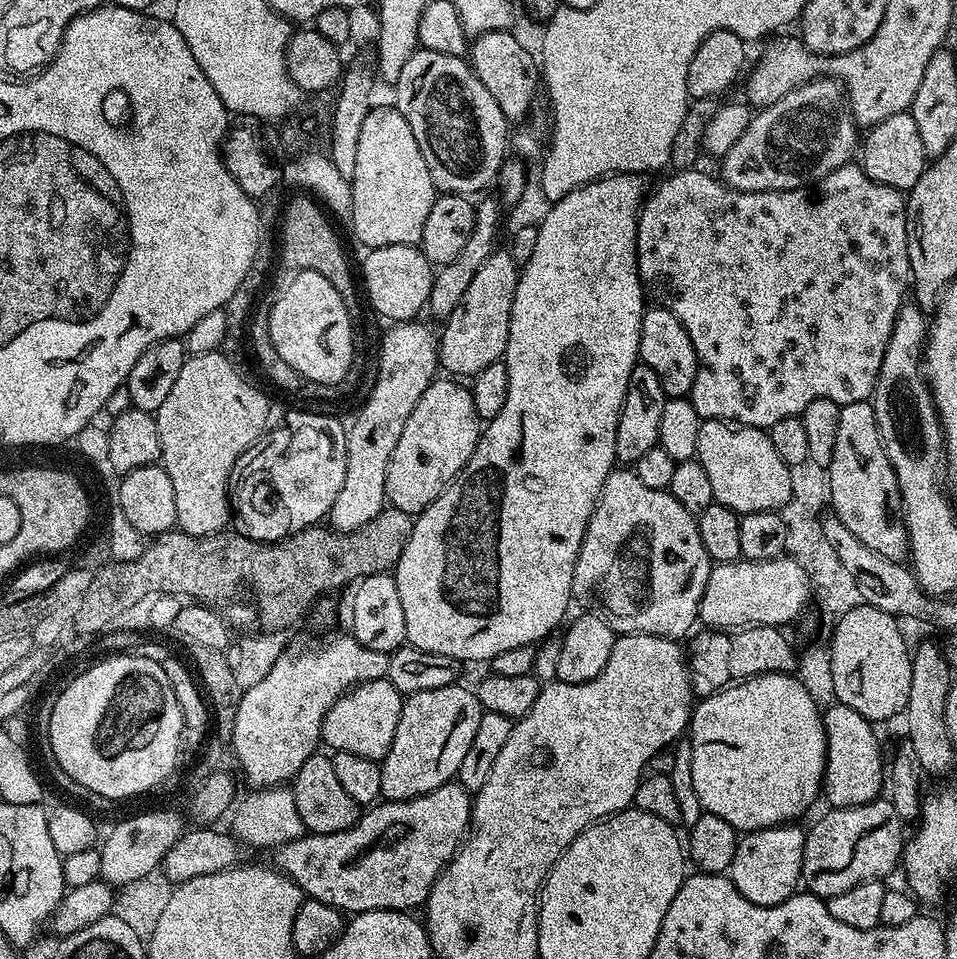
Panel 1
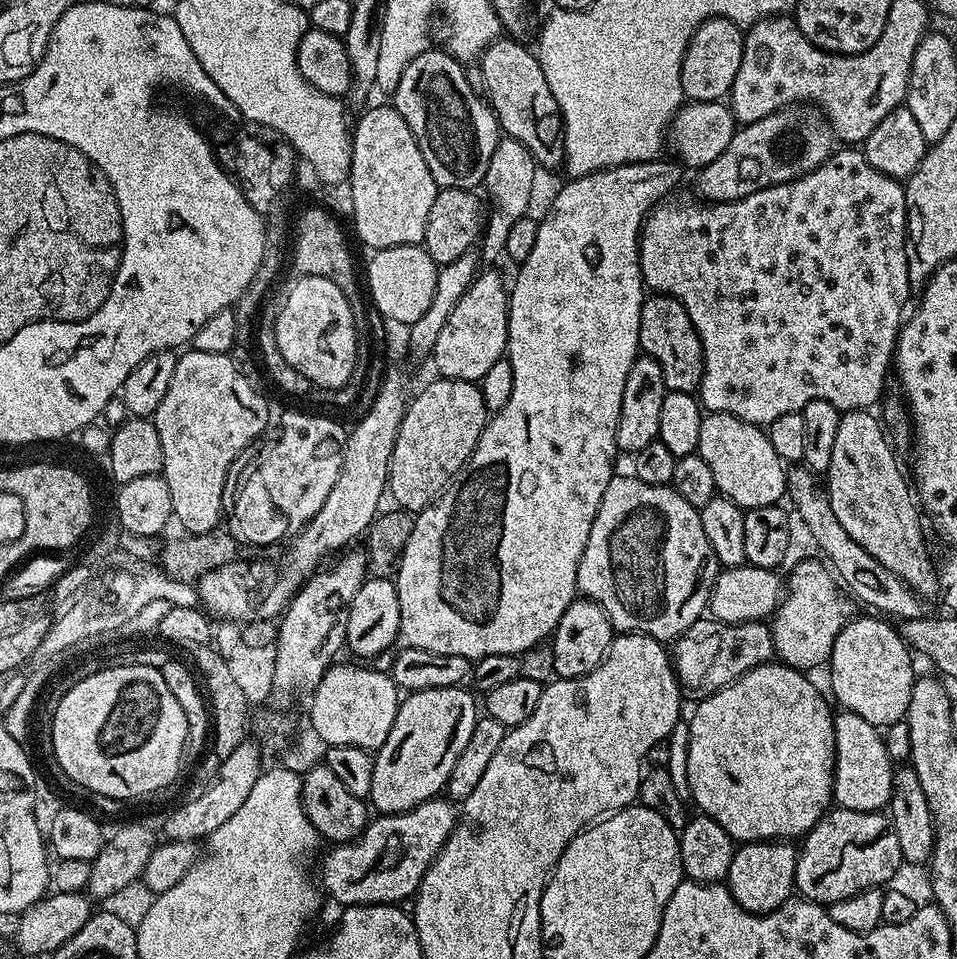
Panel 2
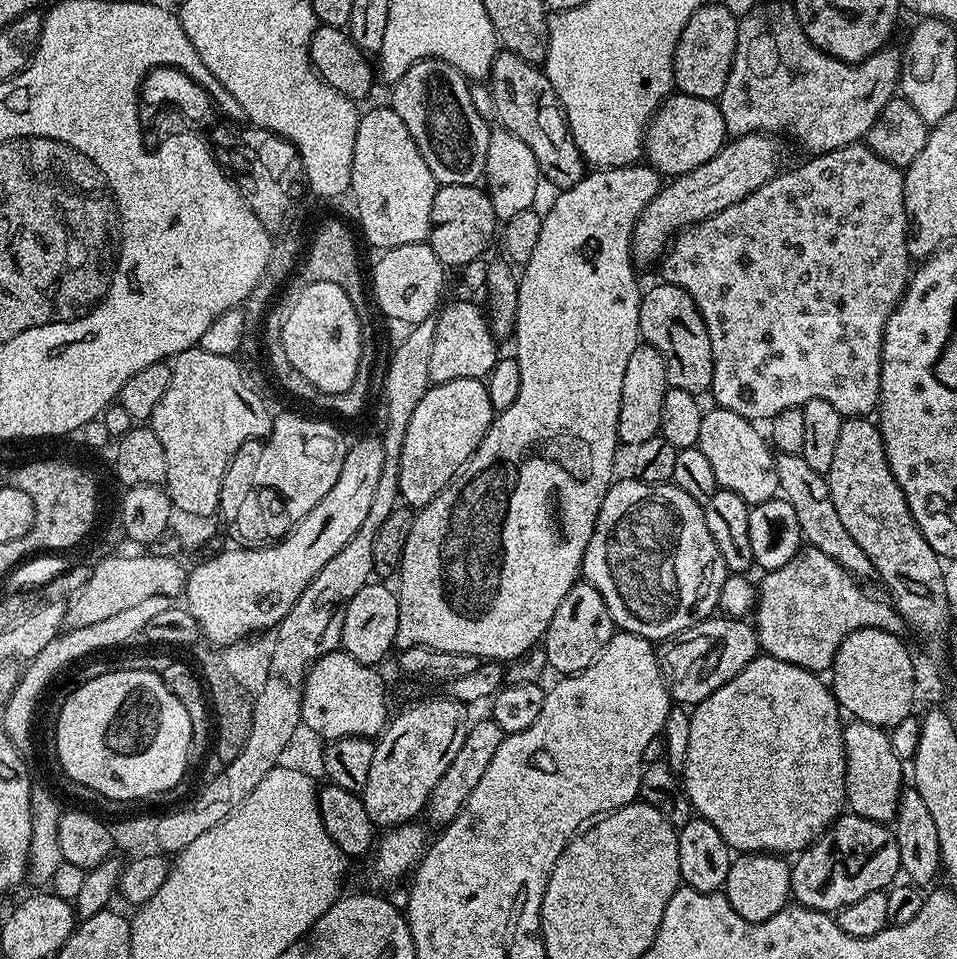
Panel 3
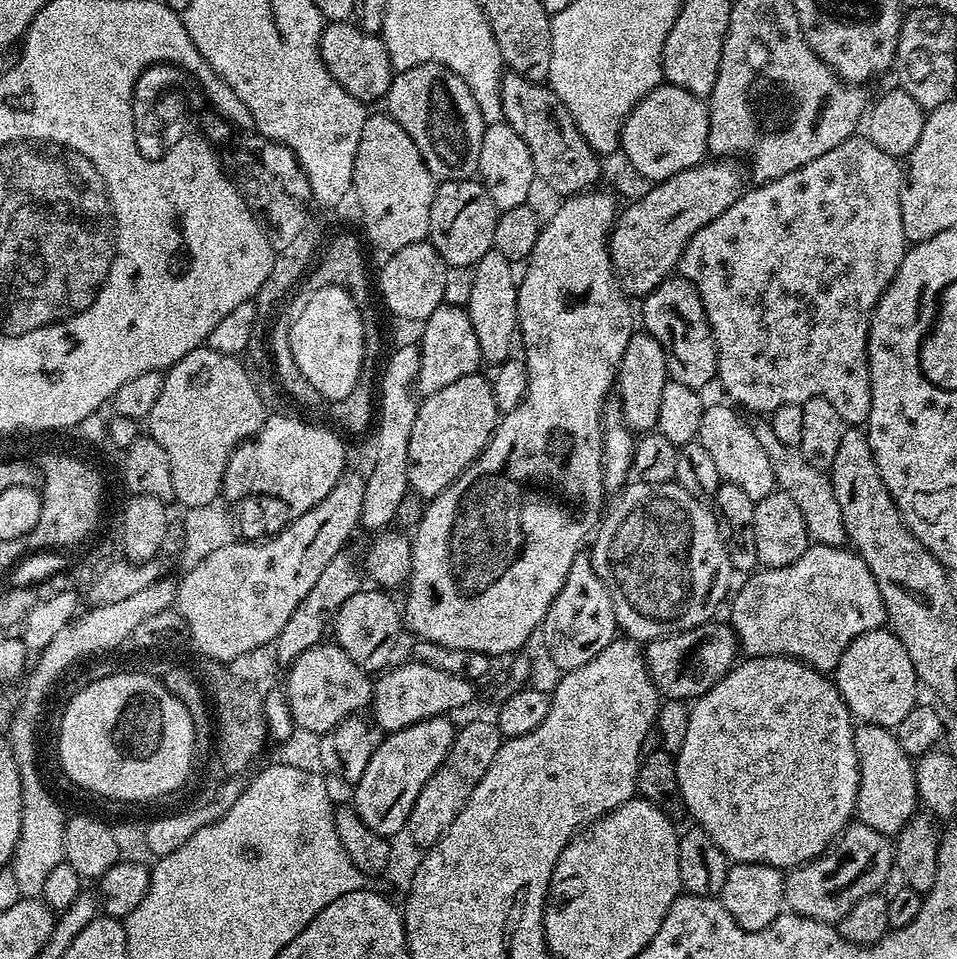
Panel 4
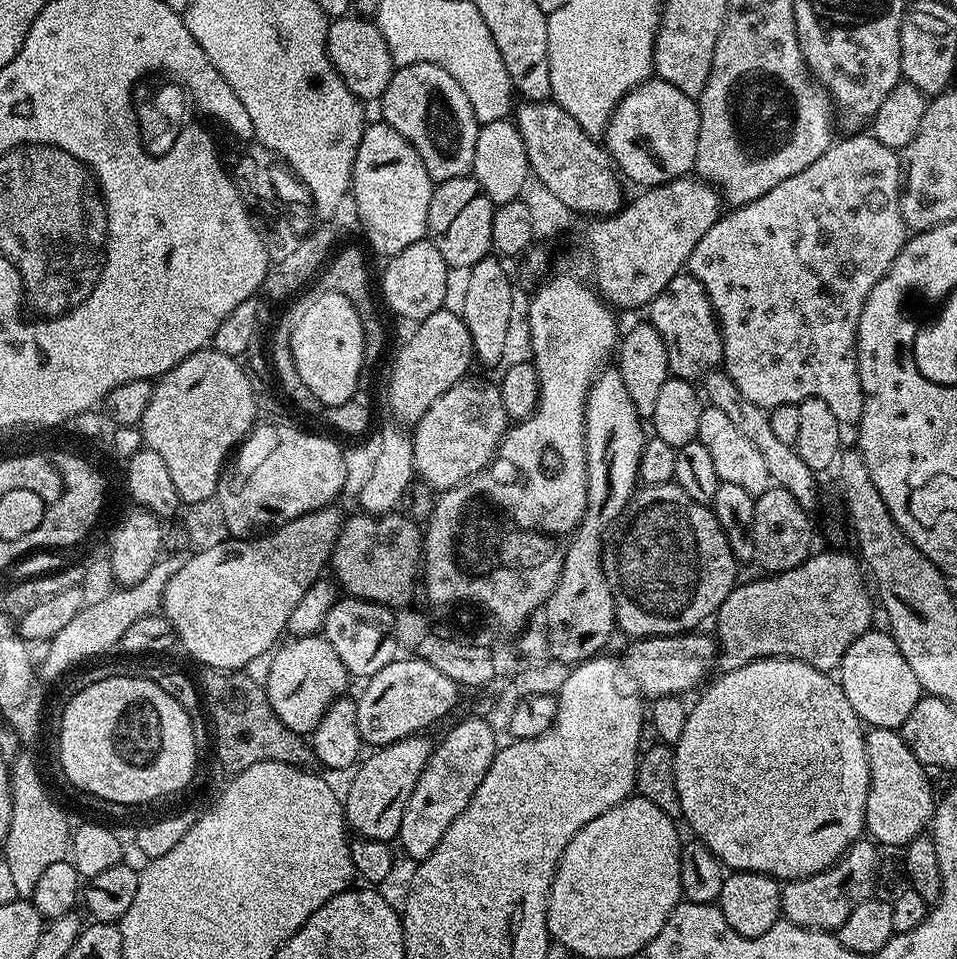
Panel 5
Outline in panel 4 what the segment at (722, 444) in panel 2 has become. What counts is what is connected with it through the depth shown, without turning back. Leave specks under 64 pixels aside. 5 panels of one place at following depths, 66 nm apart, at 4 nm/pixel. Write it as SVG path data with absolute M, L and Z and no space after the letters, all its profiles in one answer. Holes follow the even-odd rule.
M709 403L705 407L696 439L702 446L706 446L723 483L739 486L745 494L750 494L754 501L766 498L771 492L777 491L774 466L770 466L766 450L762 450L758 438L754 438L752 424L744 421L745 417L735 407L724 404Z

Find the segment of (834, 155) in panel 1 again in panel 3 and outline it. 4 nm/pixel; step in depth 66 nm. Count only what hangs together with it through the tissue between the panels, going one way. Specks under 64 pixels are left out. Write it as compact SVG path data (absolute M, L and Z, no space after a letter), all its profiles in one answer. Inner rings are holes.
M762 132L729 139L710 162L702 162L702 166L686 174L671 177L636 221L632 230L633 261L637 265L655 265L677 232L726 210L726 206L734 206L734 202L742 202L742 198L773 180L781 171L780 159L784 156L776 140L779 139L775 135Z

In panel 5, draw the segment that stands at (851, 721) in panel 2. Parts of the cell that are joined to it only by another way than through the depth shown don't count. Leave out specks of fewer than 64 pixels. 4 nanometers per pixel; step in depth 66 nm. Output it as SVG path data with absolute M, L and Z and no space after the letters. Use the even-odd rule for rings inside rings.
M869 727L864 741L870 766L870 790L866 794L864 827L877 845L889 844L899 849L929 827L936 810L937 797L932 796L932 784L928 781L930 772L920 764L897 729Z

